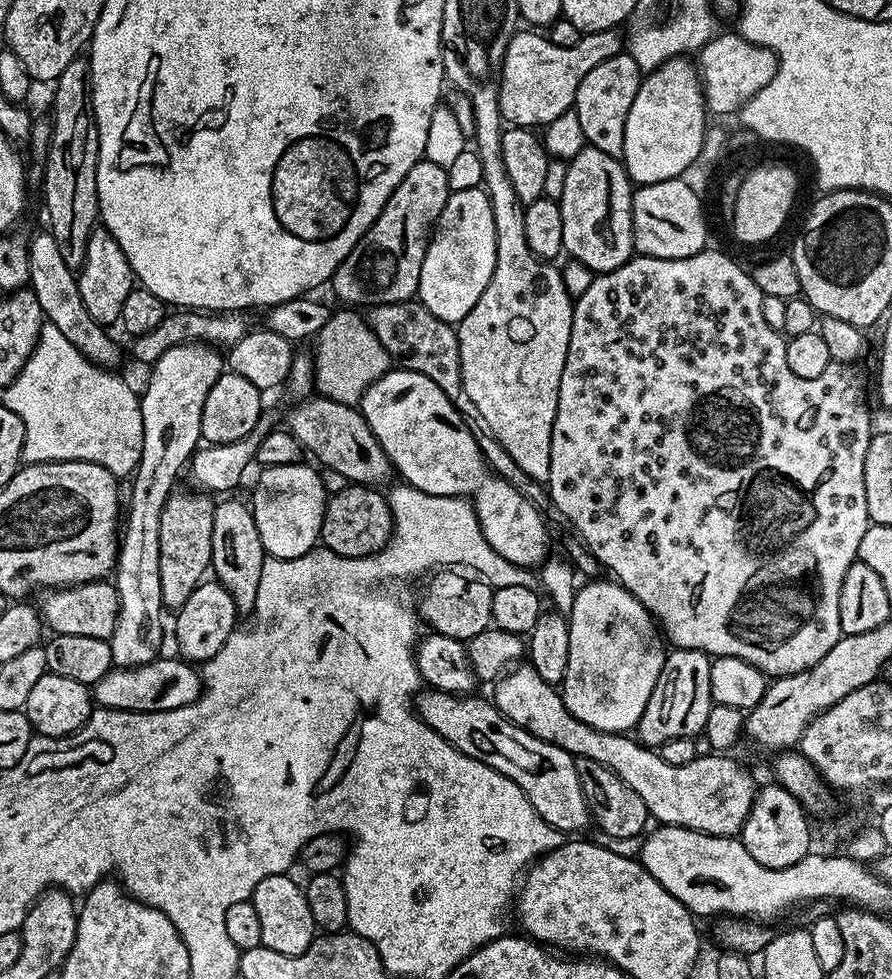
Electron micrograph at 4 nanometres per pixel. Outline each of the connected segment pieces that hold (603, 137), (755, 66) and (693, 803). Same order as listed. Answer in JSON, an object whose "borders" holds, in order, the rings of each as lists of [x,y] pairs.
{"borders":[[[[627,54],[606,58],[606,62],[594,66],[594,70],[590,70],[586,78],[582,78],[574,109],[581,122],[582,134],[591,147],[602,150],[602,154],[623,157],[626,114],[630,114],[630,106],[634,106],[634,94],[638,94],[641,83],[642,73],[638,62],[634,62],[634,58]]],[[[721,31],[707,40],[703,48],[699,49],[698,71],[700,84],[704,87],[704,107],[713,117],[728,116],[739,113],[762,86],[766,86],[776,77],[780,65],[778,59],[769,48],[758,46],[741,36],[739,31]]],[[[528,662],[505,672],[493,688],[496,689],[490,693],[490,699],[507,720],[554,746],[562,746],[562,750],[574,757],[590,758],[590,762],[602,762],[602,766],[614,770],[614,774],[646,802],[646,810],[653,821],[693,828],[711,836],[739,837],[744,829],[756,800],[758,783],[738,761],[731,760],[731,755],[700,754],[694,762],[686,762],[686,766],[670,766],[659,751],[640,743],[635,735],[603,732],[586,726],[586,722],[578,722],[578,718],[566,710],[563,695],[544,681]]]]}

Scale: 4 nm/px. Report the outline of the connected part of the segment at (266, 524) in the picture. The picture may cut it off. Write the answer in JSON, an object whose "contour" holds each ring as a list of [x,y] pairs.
{"contour":[[[301,462],[299,464],[291,464],[290,466],[274,466],[273,468],[263,469],[259,474],[260,477],[256,480],[256,489],[252,492],[252,500],[250,499],[250,507],[252,513],[254,514],[254,522],[258,522],[258,535],[262,537],[262,546],[264,547],[265,553],[268,556],[273,556],[274,558],[298,558],[302,554],[306,554],[309,550],[317,547],[318,541],[320,540],[320,527],[324,521],[324,506],[326,503],[326,493],[324,487],[322,486],[322,478],[320,477],[320,472],[317,469],[312,469],[313,465],[308,462]]]}

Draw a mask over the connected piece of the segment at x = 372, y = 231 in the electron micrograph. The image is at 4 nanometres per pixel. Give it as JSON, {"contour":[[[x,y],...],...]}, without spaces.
{"contour":[[[420,159],[414,166],[410,166],[410,174],[402,178],[402,182],[390,194],[386,206],[378,214],[378,218],[358,238],[354,250],[346,254],[346,258],[338,266],[330,281],[330,288],[336,291],[340,300],[345,300],[345,305],[371,306],[374,304],[389,304],[390,302],[402,302],[413,299],[420,291],[420,275],[422,274],[422,262],[428,249],[428,241],[432,235],[436,219],[442,214],[442,210],[448,201],[448,170],[438,166],[429,160]]]}

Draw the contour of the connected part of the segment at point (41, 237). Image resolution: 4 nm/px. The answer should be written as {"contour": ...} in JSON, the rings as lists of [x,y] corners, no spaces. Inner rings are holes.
{"contour":[[[43,230],[28,241],[30,256],[30,278],[28,283],[38,298],[38,306],[42,306],[47,323],[58,326],[65,338],[70,338],[74,346],[88,360],[109,370],[115,369],[120,360],[120,348],[112,341],[112,336],[105,325],[94,322],[80,297],[78,276],[73,269],[66,266],[62,254],[58,251],[58,242],[54,242],[51,231]]]}

